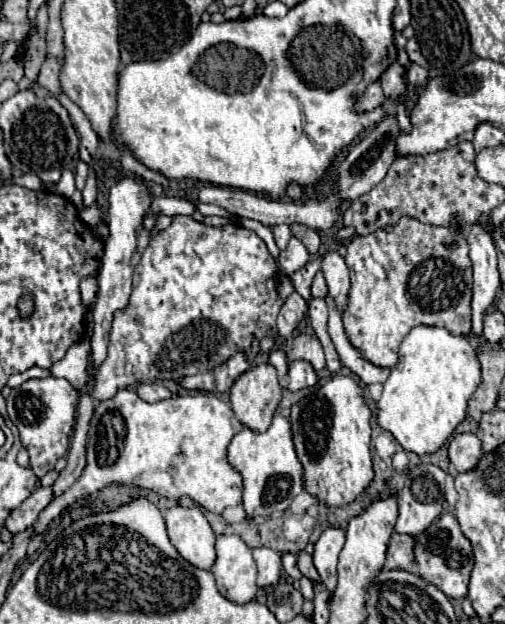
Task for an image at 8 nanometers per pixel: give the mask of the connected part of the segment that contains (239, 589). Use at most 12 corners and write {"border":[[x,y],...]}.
{"border":[[240,536],[216,538],[216,586],[232,602],[256,596],[256,564]]}

